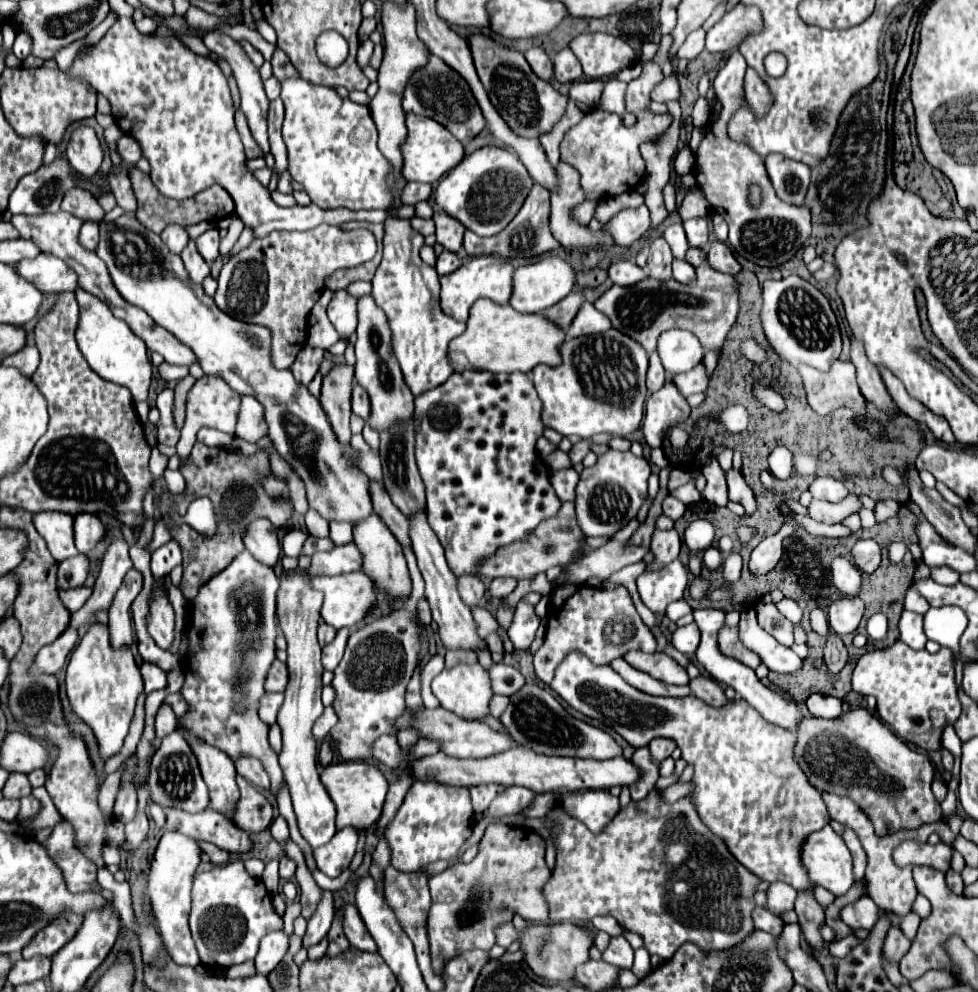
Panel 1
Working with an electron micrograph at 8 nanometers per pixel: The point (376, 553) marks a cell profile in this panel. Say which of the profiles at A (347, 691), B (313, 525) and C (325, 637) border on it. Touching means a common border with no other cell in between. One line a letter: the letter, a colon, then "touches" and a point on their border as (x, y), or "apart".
A: touches (408, 572)
B: apart
C: apart

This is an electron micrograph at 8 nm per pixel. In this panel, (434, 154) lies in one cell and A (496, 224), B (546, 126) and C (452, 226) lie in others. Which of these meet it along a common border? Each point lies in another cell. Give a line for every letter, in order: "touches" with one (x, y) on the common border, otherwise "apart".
A: touches (449, 171)
B: apart
C: apart

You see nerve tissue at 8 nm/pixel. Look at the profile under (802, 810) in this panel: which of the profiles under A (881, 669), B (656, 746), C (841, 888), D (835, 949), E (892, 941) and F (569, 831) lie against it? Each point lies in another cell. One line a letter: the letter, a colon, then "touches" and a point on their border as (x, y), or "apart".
A: apart
B: touches (664, 737)
C: touches (801, 854)
D: apart
E: apart
F: touches (723, 840)

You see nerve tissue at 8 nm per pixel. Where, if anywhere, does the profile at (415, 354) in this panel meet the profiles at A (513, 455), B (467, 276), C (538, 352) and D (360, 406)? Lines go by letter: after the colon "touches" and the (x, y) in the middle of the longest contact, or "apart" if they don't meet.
A: touches (436, 387)
B: touches (440, 305)
C: touches (449, 344)
D: apart

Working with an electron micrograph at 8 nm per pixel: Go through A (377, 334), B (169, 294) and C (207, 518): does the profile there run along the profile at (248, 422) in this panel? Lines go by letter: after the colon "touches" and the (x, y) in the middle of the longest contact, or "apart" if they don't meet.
A: apart
B: touches (263, 409)
C: apart

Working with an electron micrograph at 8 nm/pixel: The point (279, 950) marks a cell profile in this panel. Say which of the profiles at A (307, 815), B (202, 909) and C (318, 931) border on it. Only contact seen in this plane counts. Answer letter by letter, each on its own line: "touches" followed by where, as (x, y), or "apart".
A: apart
B: touches (261, 940)
C: apart

